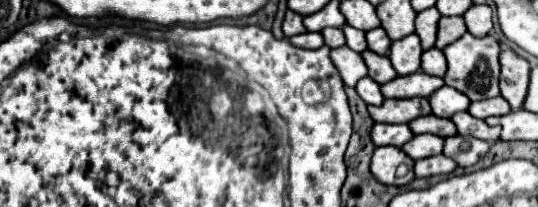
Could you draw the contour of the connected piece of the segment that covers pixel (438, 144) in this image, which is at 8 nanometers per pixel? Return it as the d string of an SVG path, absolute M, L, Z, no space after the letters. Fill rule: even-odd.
M426 133L426 135L416 135L412 141L408 141L402 151L406 155L410 155L414 161L416 159L424 159L424 157L432 157L432 155L440 155L444 149L444 137Z

